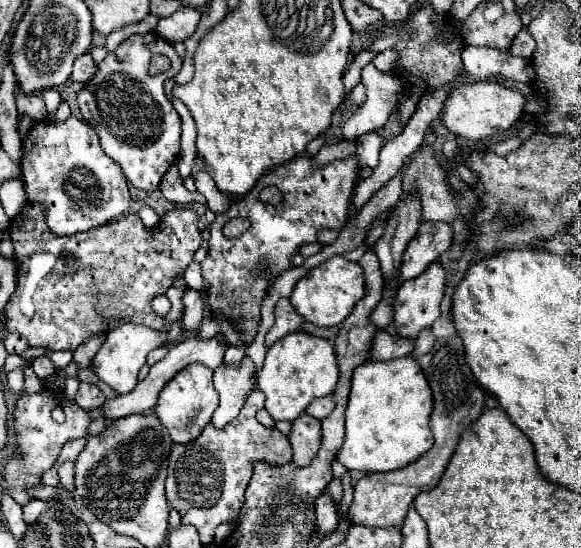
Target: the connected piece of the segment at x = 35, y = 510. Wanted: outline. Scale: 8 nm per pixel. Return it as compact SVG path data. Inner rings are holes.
M33 500L31 503L22 507L23 519L26 525L35 523L38 516L48 508L48 501Z

